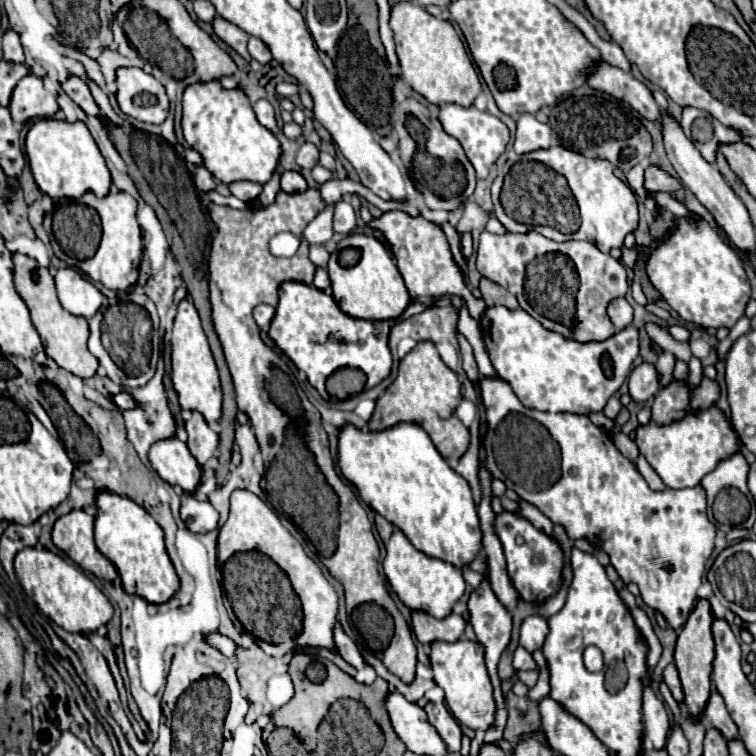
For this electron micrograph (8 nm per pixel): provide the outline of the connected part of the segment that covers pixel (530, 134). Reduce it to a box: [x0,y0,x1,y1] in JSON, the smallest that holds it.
[513,114,551,154]

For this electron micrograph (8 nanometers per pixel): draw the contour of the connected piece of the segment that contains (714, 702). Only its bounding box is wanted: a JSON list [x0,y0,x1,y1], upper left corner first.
[703,686,737,740]

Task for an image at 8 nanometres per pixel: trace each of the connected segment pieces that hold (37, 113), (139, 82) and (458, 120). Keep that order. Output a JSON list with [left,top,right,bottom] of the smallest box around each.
[[9,74,59,122],[117,68,169,124],[439,104,509,178]]

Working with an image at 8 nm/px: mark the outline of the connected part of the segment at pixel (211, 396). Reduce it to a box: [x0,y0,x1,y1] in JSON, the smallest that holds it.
[171,298,221,424]

